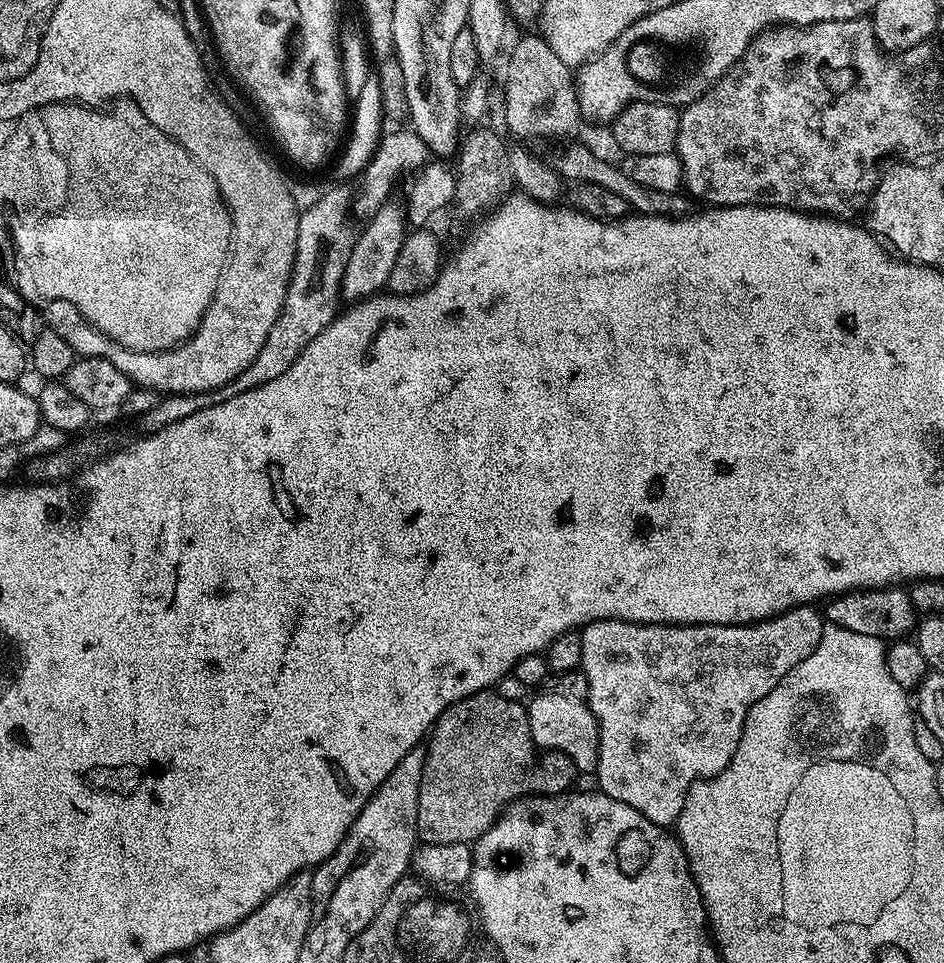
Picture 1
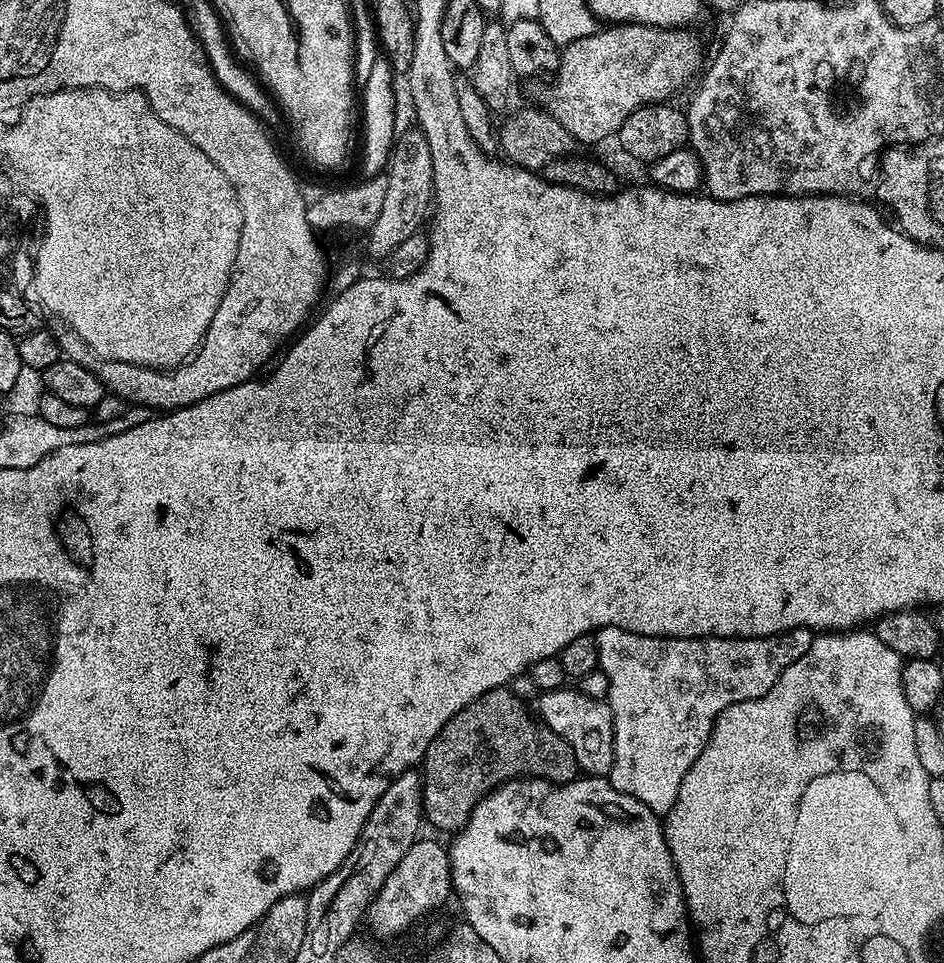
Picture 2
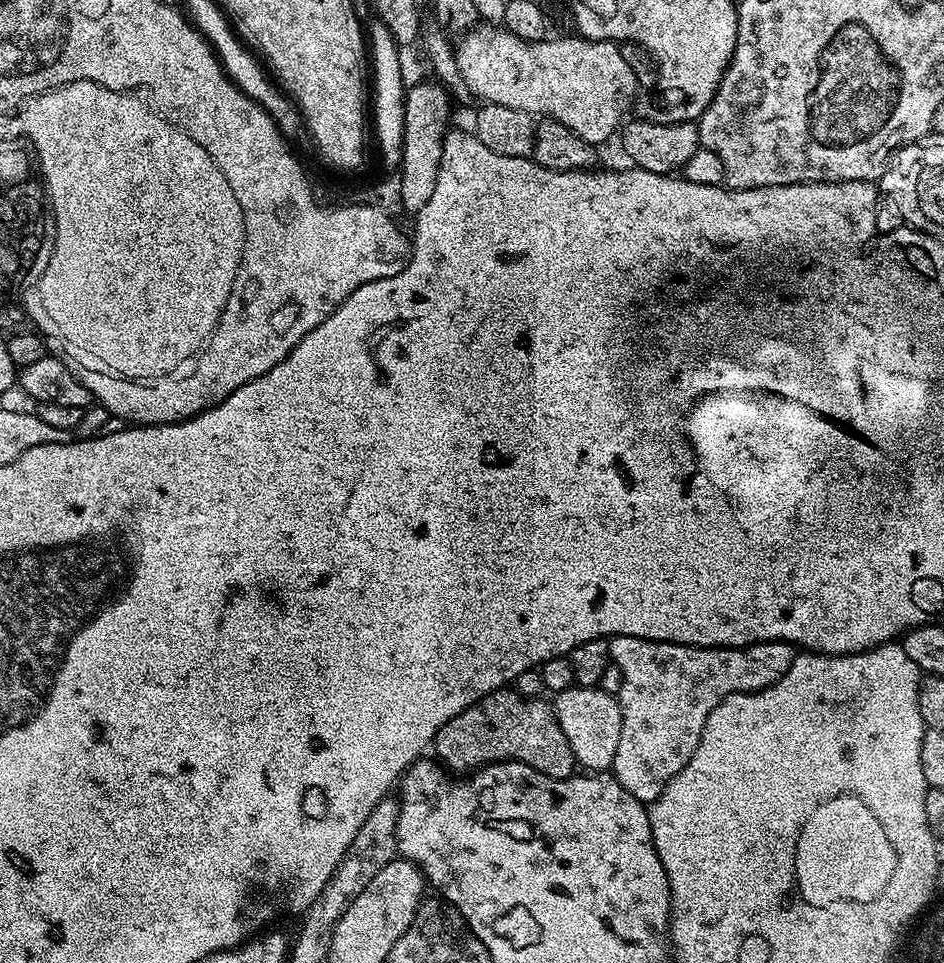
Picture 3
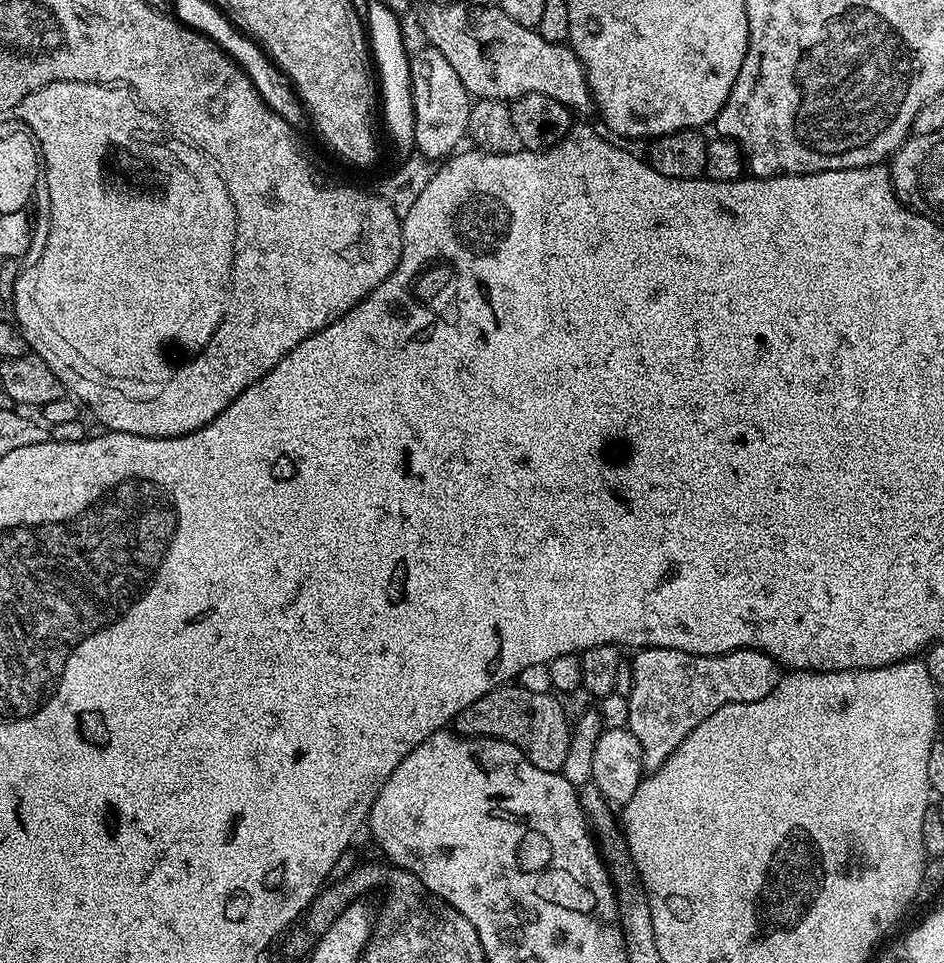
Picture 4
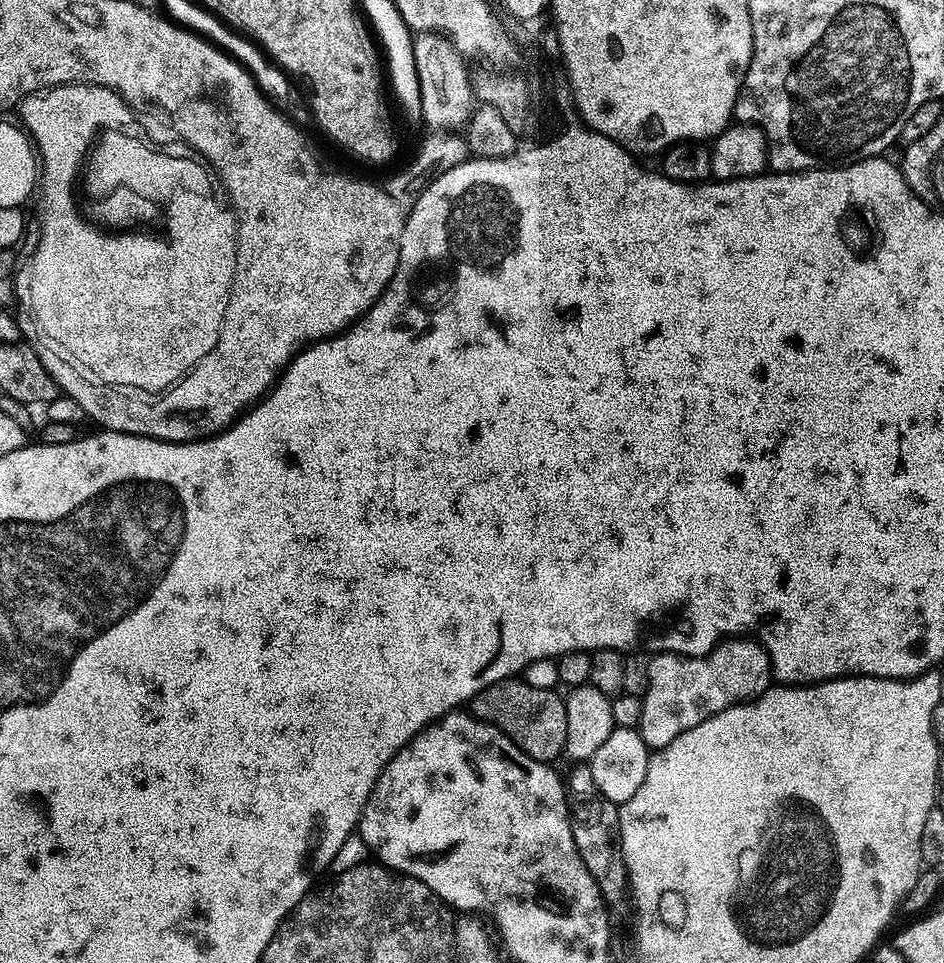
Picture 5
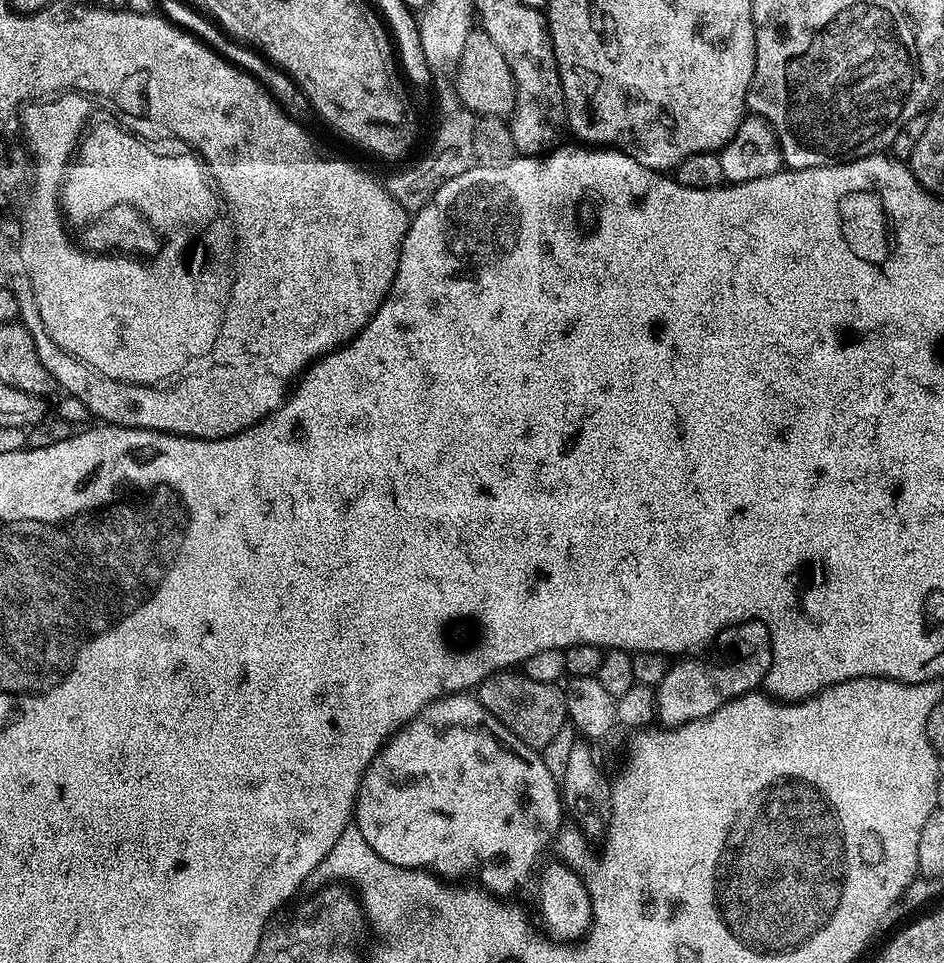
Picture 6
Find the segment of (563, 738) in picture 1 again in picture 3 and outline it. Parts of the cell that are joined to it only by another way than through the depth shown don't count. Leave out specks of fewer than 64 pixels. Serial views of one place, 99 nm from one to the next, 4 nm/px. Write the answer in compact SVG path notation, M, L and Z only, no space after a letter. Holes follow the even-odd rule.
M573 686L555 693L551 701L553 712L570 742L577 765L592 774L604 774L611 769L614 754L618 754L618 742L622 738L622 710L617 697L606 694L599 688Z

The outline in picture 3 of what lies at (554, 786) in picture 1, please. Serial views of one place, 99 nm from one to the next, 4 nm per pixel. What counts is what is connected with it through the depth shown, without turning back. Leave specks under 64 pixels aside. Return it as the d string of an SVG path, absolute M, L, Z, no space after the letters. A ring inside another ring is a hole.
M508 686L486 694L462 710L462 714L454 714L454 718L438 730L434 752L435 748L435 759L452 774L472 774L486 764L497 764L499 760L517 760L559 780L573 775L578 768L551 703L544 698L531 700Z

